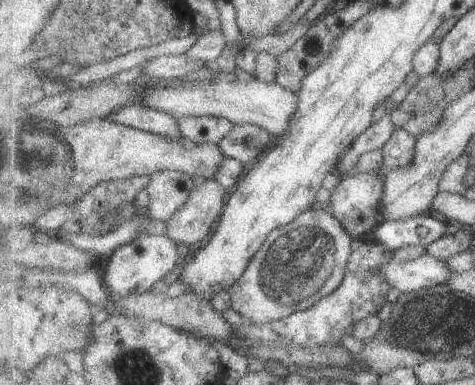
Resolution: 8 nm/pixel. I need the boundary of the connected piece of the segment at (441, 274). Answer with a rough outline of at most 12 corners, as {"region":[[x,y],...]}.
{"region":[[423,254],[397,255],[381,268],[402,294],[446,285],[459,272]]}

